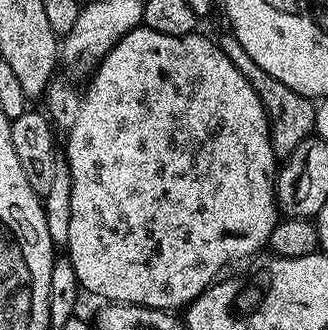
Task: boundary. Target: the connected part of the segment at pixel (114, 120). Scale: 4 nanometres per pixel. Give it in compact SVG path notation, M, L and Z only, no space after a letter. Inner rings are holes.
M142 25L134 27L117 41L117 45L113 45L113 49L109 49L105 58L99 60L84 95L78 95L73 88L66 87L59 81L52 82L47 88L46 114L56 128L64 127L67 130L65 162L72 179L72 201L65 255L73 265L73 273L77 273L80 288L86 294L88 291L91 295L100 295L107 303L130 303L133 307L152 307L158 311L186 308L187 304L192 303L206 287L210 287L228 270L226 267L230 263L258 256L267 247L267 238L281 218L275 202L277 160L271 144L271 125L267 122L267 111L261 105L253 85L241 77L233 61L229 61L229 57L225 57L219 48L218 42L199 34L170 35L157 33Z

